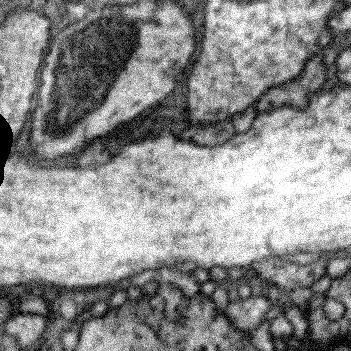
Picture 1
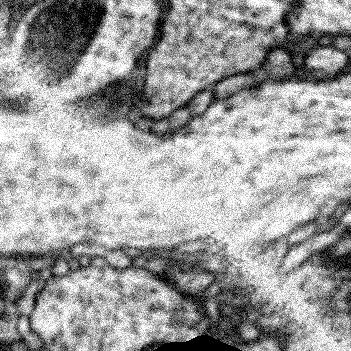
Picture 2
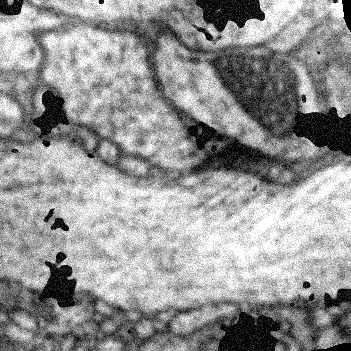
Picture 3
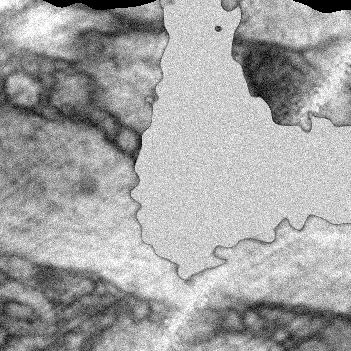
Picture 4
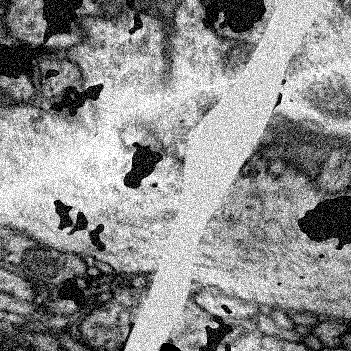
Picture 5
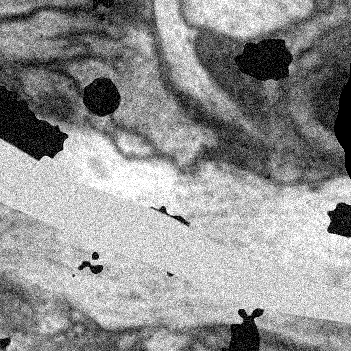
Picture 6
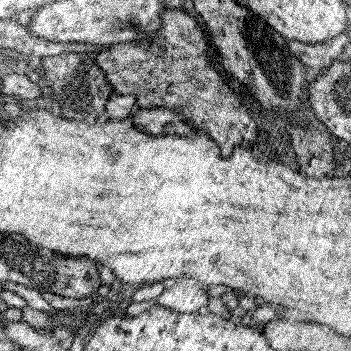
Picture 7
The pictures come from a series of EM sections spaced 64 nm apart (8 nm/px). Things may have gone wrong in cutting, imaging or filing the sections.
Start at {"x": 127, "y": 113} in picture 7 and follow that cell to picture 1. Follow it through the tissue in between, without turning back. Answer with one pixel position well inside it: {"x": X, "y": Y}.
{"x": 240, "y": 122}

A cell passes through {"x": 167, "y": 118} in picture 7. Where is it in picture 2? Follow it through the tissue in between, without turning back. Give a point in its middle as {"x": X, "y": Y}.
{"x": 179, "y": 118}

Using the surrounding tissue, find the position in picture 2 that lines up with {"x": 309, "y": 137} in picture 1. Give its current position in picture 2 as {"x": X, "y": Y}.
{"x": 271, "y": 120}

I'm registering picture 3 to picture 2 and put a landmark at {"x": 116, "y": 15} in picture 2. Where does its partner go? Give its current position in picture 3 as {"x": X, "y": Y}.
{"x": 207, "y": 79}

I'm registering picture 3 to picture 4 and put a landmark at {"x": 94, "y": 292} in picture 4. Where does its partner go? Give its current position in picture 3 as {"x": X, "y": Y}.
{"x": 92, "y": 317}

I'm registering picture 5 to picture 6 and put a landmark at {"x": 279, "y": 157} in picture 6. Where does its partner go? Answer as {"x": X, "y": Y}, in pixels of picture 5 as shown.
{"x": 348, "y": 146}

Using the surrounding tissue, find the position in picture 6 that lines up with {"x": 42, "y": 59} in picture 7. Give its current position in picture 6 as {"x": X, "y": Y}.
{"x": 12, "y": 69}

